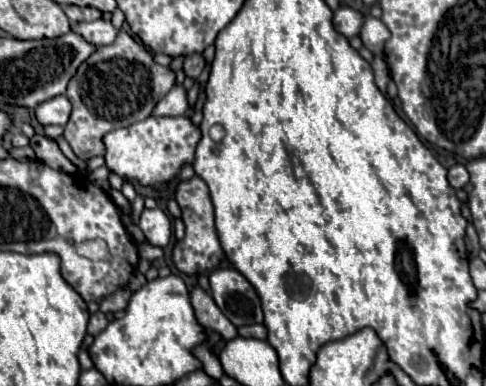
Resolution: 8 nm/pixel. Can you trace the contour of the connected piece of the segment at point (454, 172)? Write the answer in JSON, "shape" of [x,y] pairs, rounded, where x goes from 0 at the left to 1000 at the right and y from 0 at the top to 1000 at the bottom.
{"shape":[[[934,427],[922,438],[922,474],[934,484],[934,490],[951,490],[959,474],[963,474],[963,443],[955,427]]]}

